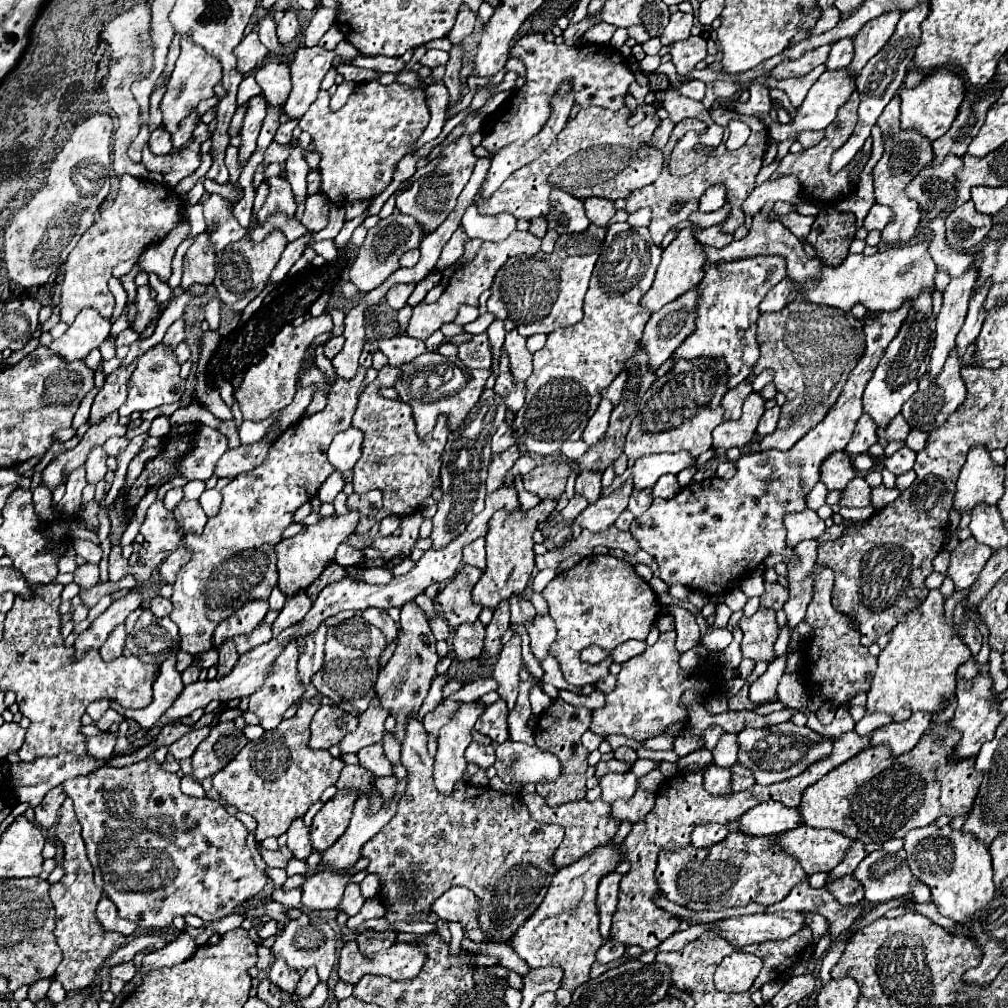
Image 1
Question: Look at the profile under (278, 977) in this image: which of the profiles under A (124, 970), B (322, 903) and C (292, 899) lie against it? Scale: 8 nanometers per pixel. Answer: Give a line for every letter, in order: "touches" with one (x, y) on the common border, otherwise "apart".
A: apart
B: apart
C: apart

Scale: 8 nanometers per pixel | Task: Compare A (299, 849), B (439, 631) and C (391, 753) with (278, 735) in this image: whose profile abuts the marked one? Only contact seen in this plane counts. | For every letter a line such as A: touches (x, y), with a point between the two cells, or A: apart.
A: touches (291, 823)
B: apart
C: apart

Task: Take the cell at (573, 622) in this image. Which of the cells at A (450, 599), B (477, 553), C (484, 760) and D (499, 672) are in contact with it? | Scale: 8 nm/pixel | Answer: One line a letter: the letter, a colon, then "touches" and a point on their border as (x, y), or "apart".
A: apart
B: apart
C: apart
D: apart

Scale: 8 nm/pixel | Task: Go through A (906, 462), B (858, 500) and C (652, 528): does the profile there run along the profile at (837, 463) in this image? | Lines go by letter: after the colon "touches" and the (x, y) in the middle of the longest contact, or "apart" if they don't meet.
A: apart
B: touches (849, 481)
C: touches (825, 459)

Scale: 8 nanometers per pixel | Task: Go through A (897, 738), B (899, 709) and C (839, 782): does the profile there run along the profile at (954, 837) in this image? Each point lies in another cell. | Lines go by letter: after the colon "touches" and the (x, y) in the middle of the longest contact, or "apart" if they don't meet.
A: apart
B: apart
C: touches (917, 828)

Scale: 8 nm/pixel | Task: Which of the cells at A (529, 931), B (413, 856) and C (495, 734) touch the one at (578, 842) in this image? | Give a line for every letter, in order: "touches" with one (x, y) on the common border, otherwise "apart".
A: touches (584, 856)
B: touches (545, 824)
C: apart

